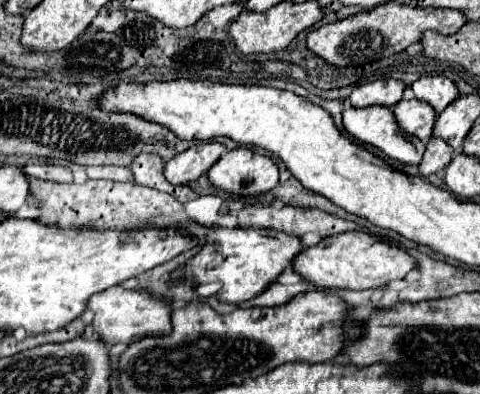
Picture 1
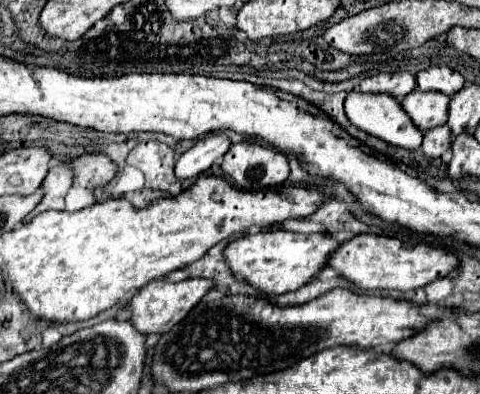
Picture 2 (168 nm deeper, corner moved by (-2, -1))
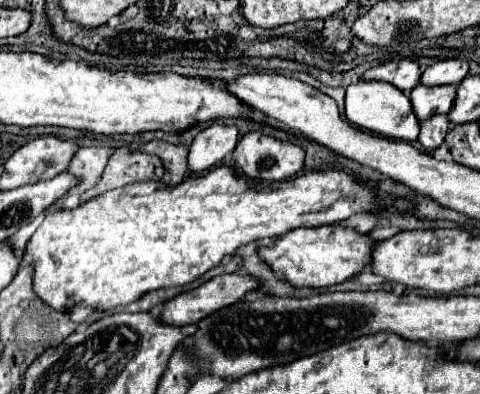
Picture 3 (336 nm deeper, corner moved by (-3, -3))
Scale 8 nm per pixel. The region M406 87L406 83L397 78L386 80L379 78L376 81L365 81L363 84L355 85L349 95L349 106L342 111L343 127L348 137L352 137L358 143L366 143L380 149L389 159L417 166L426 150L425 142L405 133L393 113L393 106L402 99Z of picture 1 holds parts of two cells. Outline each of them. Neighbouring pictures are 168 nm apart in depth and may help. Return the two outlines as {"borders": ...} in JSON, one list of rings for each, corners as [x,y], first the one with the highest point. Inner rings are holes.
{"borders":[[[[397,78],[365,81],[363,84],[354,86],[349,95],[349,104],[355,108],[368,108],[371,105],[393,108],[402,99],[406,87],[406,83]]],[[[352,104],[342,111],[344,115],[344,128],[348,137],[360,144],[372,145],[392,160],[400,161],[407,165],[418,165],[426,150],[425,142],[417,137],[405,133],[398,125],[398,120],[393,113],[393,108],[382,105],[371,105],[368,108],[355,108]]]]}

